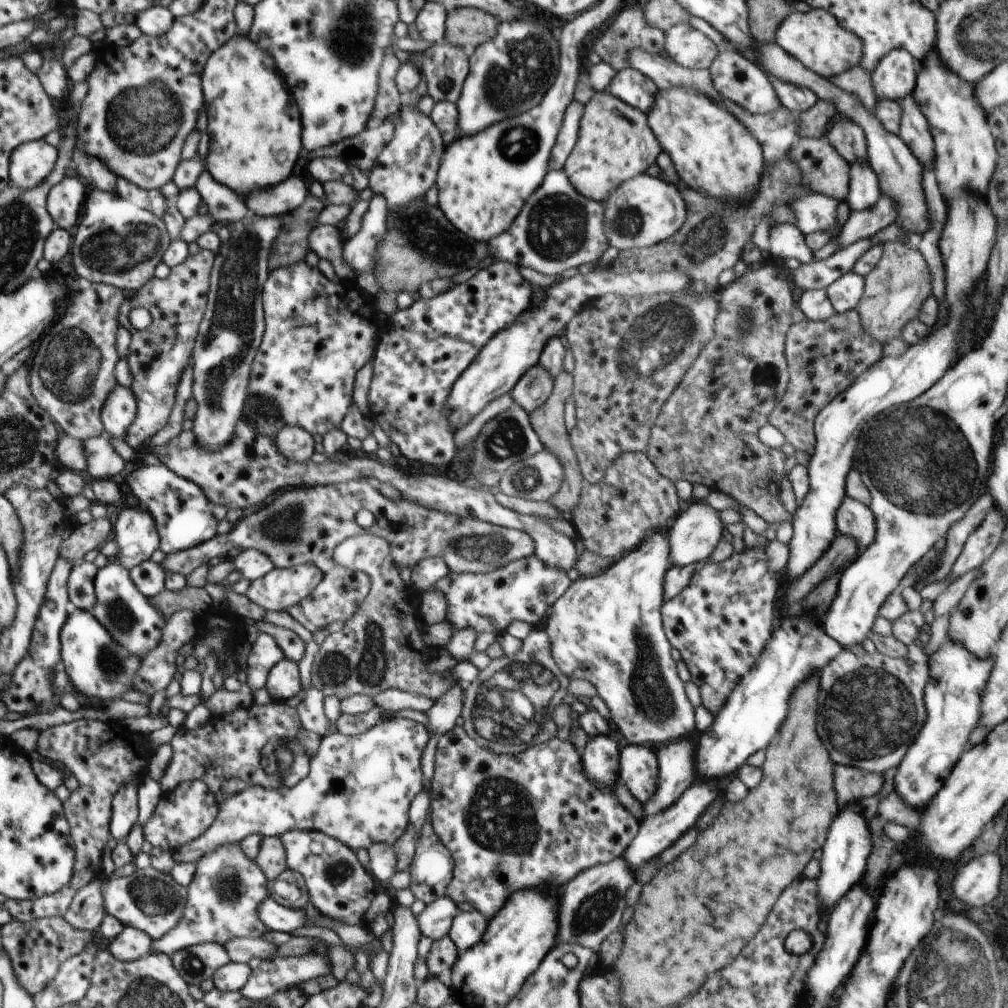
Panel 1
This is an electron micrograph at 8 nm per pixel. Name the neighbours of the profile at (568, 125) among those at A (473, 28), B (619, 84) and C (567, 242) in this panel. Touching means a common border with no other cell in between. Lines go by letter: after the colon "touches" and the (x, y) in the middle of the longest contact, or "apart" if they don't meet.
A: apart
B: apart
C: touches (555, 170)

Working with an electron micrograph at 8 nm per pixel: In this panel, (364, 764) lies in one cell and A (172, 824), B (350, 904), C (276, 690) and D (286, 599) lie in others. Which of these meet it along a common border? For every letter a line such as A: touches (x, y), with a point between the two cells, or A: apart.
A: touches (200, 834)
B: touches (323, 833)
C: apart
D: apart

